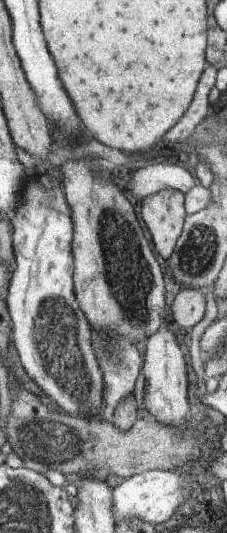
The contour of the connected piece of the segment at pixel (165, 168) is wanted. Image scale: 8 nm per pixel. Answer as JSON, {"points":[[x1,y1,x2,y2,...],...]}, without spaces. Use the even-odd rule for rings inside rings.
{"points":[[152,163,130,175,128,190,136,199,154,195,158,190,171,189,186,193,197,184,189,170,176,163]]}

